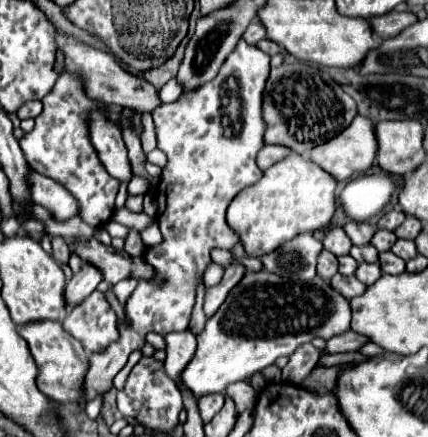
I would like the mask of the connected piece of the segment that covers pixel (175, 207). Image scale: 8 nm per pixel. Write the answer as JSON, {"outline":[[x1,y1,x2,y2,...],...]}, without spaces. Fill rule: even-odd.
{"outline":[[241,39,211,83,205,83,173,103,159,105,153,111,157,147,167,155,167,165,163,167,155,191,159,201,157,225,163,241,155,247,147,247,143,255,145,263,153,267,155,277,139,281,127,299,127,323,119,321,119,339,109,343,101,353,89,355,83,397,77,401,81,409,97,395,111,391,113,377,125,367,129,355,145,345,149,331,165,337,171,331,185,331,189,327,197,285,211,263,211,249,233,249,239,243,239,235,227,225,225,213,231,199,263,175,255,157,265,145,263,135,267,127,261,105,267,75,269,55],[227,81,233,81,233,97,227,97]]}

